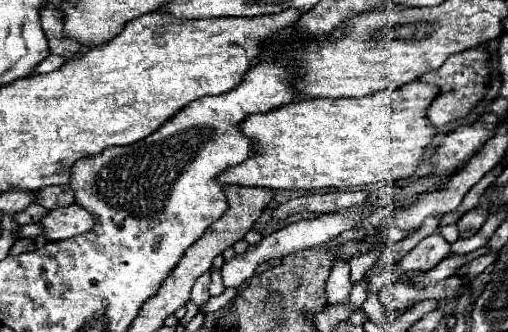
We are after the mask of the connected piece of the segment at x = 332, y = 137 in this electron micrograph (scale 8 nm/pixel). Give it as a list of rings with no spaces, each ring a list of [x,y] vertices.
[[[411,82],[397,90],[381,90],[363,98],[303,98],[267,114],[253,114],[243,124],[245,136],[257,144],[255,158],[225,170],[221,184],[261,186],[273,190],[319,190],[319,188],[357,188],[371,182],[397,182],[415,174],[425,148],[431,144],[437,128],[425,120],[425,108],[437,96],[437,86]]]

